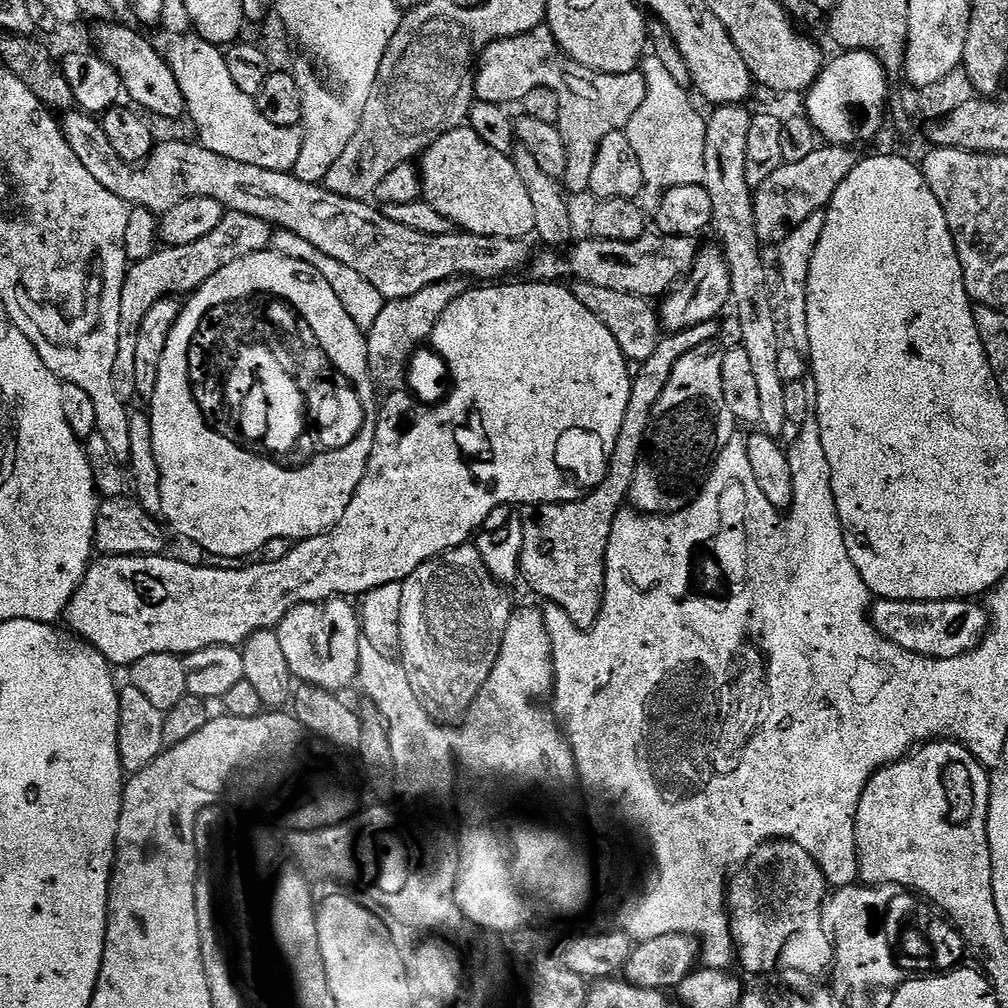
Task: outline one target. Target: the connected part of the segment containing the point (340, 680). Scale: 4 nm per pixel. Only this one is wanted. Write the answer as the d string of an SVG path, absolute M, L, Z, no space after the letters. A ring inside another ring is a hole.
M344 598L299 604L281 618L275 631L286 653L286 662L297 681L314 684L317 688L344 690L340 688L357 679L362 629L357 609L348 604L351 603Z

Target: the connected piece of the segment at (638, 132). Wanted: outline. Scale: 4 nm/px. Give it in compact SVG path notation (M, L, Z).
M655 54L645 55L642 71L648 80L648 93L642 98L642 106L630 118L627 126L630 146L638 154L642 165L645 185L649 189L667 190L674 186L694 186L704 183L706 174L706 130L705 117L692 105L685 85L675 80L662 66L662 58Z

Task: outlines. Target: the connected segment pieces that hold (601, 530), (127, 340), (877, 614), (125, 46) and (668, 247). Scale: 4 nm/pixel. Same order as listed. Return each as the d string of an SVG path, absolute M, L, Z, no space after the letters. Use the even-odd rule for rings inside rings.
M716 320L698 322L698 326L681 332L668 332L661 338L658 342L658 350L654 350L650 358L643 360L641 370L632 378L630 402L626 402L626 418L622 418L622 430L618 430L618 442L614 446L608 463L608 475L598 487L581 495L579 500L569 500L566 504L537 504L529 511L532 513L527 513L520 555L520 576L542 599L548 600L544 602L561 608L574 622L574 626L591 630L600 616L600 607L604 601L604 559L610 542L610 530L621 508L629 503L634 474L644 454L644 439L648 436L654 406L658 398L662 398L662 390L666 390L666 382L670 382L670 374L674 374L674 366L678 366L678 358L682 358L682 354L690 354L694 346L711 341L717 328Z
M225 211L222 222L218 222L218 226L214 226L206 238L198 238L198 242L190 242L190 246L161 247L152 252L150 258L137 260L129 267L122 286L118 358L114 358L114 390L118 390L118 398L125 402L137 399L134 354L138 343L138 326L142 326L142 318L150 314L150 306L159 300L179 297L179 292L191 294L214 274L218 274L222 266L230 266L230 262L238 262L238 258L265 251L272 243L273 231L273 225L262 218L254 218L254 214Z
M877 599L870 609L872 625L890 642L916 656L933 656L935 660L954 658L979 648L989 628L990 616L979 603L967 600L882 600Z
M100 22L97 23L96 29L93 30L92 36L96 39L94 45L95 51L103 60L110 62L110 66L114 66L114 70L118 70L118 74L124 83L124 92L126 93L133 105L137 109L143 110L145 113L153 112L156 116L165 116L168 120L176 120L181 115L185 115L184 95L178 86L178 78L174 78L172 68L164 57L158 54L158 50L152 45L151 39L146 35L143 36L140 32L135 32L132 28L127 28L124 24L114 24L115 22Z
M645 234L636 240L591 239L577 239L567 249L568 253L564 250L540 250L544 252L537 256L535 253L530 260L531 279L536 282L560 282L565 279L563 276L573 276L573 281L606 286L631 296L663 298L692 271L698 255L698 240L694 236Z

